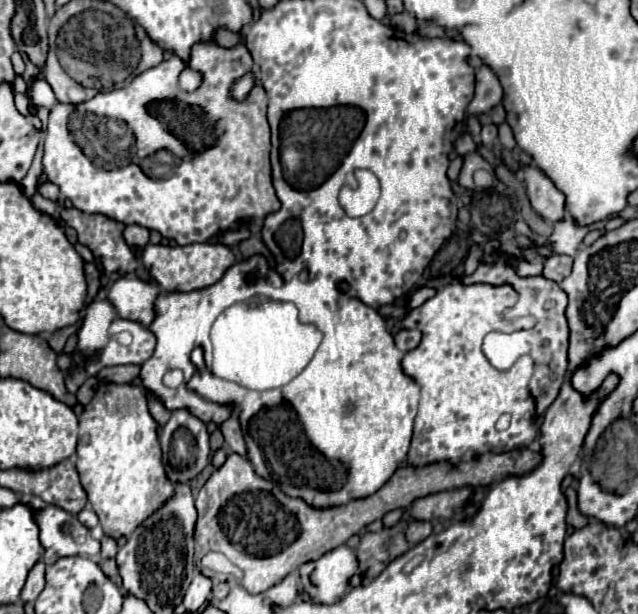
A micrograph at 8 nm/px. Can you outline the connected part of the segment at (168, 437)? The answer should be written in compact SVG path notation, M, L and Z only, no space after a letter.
M179 408L171 412L169 422L161 428L159 440L163 446L163 464L171 482L191 482L207 466L207 454L211 452L209 432L205 424L197 416L193 416L187 408Z

